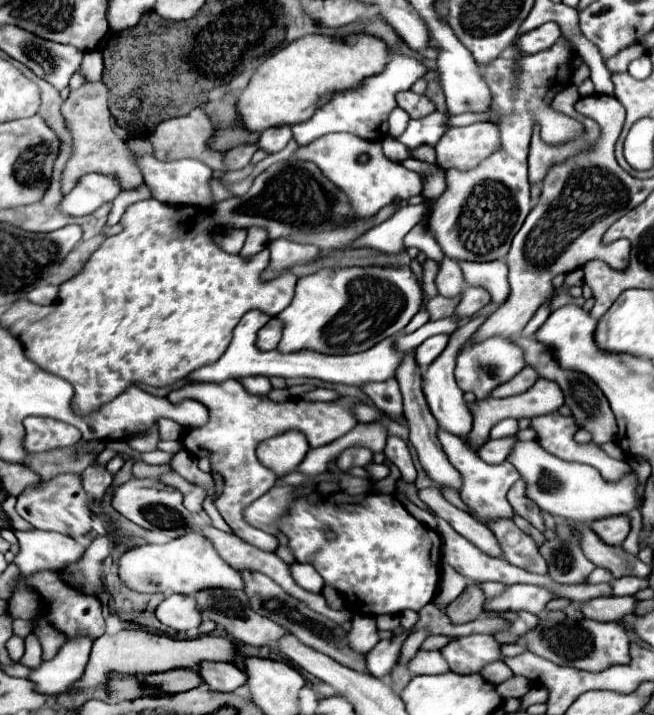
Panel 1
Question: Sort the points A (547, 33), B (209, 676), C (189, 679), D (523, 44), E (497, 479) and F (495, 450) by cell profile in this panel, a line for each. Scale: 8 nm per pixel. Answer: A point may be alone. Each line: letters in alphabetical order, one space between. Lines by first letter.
A D
B
C
E
F

